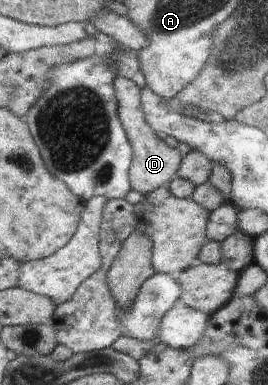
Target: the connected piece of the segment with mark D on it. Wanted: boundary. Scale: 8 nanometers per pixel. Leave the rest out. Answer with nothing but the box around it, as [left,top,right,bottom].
[113,75,183,196]

